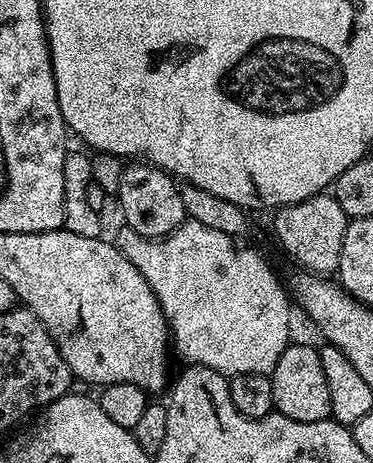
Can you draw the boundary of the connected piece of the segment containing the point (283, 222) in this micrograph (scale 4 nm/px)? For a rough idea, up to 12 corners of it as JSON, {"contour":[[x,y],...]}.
{"contour":[[330,193],[287,204],[276,238],[304,271],[336,271],[349,219]]}

